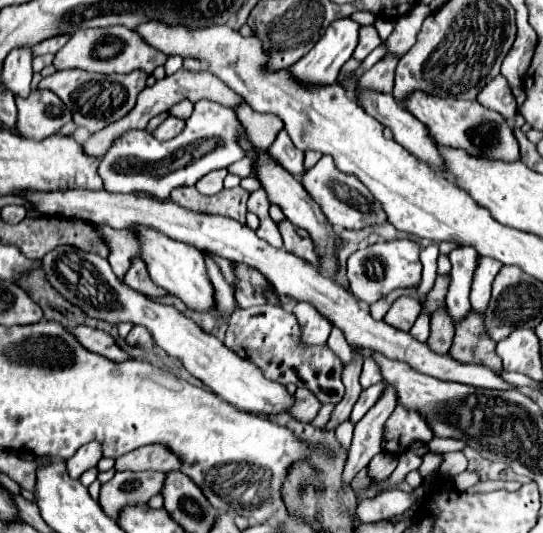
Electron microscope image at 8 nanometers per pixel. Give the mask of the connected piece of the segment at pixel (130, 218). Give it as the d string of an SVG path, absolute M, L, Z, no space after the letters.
M59 190L59 192L29 192L25 196L29 202L35 204L37 210L61 216L61 218L81 218L91 224L109 224L111 228L133 228L133 226L147 226L153 230L159 230L161 234L169 236L171 240L179 240L185 244L191 244L199 250L211 250L223 258L229 258L233 262L247 264L255 270L259 270L275 288L275 292L293 298L295 302L311 302L325 318L331 318L331 324L341 328L347 342L355 348L371 348L375 352L381 352L383 356L391 360L401 360L415 368L421 374L435 376L445 382L461 382L475 388L499 388L507 390L511 384L507 384L501 376L493 374L485 366L477 364L461 364L453 360L451 356L439 356L431 352L431 348L423 342L417 342L411 334L395 330L393 326L385 324L383 320L375 320L369 314L369 306L361 304L355 296L351 296L343 286L335 284L331 278L323 276L317 266L311 262L303 262L303 258L295 254L287 254L283 248L273 248L271 244L263 242L249 226L235 222L233 218L219 216L219 214L203 214L193 212L187 208L179 208L175 202L157 202L149 198L137 198L133 194L113 194L107 190Z

